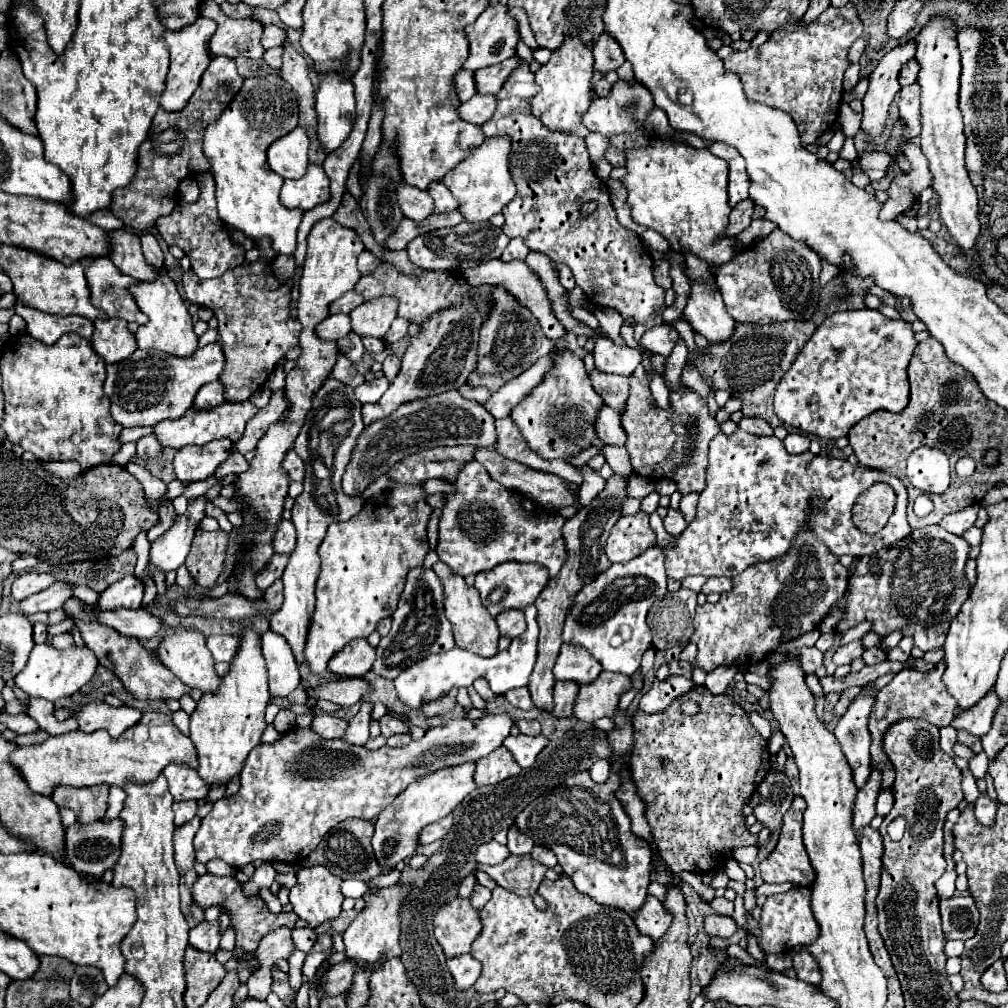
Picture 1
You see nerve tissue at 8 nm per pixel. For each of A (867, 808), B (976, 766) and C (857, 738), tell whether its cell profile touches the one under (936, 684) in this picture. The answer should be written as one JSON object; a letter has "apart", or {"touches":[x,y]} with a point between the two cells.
{"A":{"touches":[881,773]},"B":"apart","C":{"touches":[868,728]}}

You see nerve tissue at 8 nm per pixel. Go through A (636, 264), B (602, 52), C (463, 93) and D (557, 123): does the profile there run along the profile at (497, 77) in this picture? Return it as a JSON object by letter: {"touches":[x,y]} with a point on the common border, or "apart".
{"A":{"touches":[507,77]},"B":"apart","C":{"touches":[474,83]},"D":"apart"}

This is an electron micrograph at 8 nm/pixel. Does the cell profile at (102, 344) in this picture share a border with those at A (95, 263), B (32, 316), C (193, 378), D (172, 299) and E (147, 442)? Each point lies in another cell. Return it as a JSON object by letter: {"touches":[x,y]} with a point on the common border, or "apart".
{"A":{"touches":[116,317]},"B":{"touches":[93,330]},"C":{"touches":[124,358]},"D":{"touches":[136,340]},"E":"apart"}

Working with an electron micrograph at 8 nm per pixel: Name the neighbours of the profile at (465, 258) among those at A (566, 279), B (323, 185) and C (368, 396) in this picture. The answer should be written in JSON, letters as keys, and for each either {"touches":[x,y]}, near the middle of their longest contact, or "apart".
{"A":"apart","B":"apart","C":"apart"}

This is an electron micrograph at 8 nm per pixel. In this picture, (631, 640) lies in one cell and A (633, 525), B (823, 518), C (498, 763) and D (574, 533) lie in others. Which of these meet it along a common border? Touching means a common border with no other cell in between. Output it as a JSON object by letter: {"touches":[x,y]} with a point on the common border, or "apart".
{"A":{"touches":[635,557]},"B":{"touches":[664,561]},"C":"apart","D":{"touches":[574,598]}}

